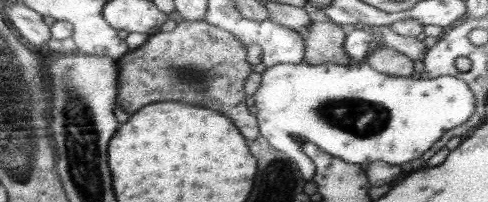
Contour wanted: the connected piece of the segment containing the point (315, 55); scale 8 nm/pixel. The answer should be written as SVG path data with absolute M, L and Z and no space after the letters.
M322 16L316 18L313 26L304 34L308 45L306 62L313 65L327 62L351 65L356 62L345 50L348 33L349 29L335 24L333 20Z

